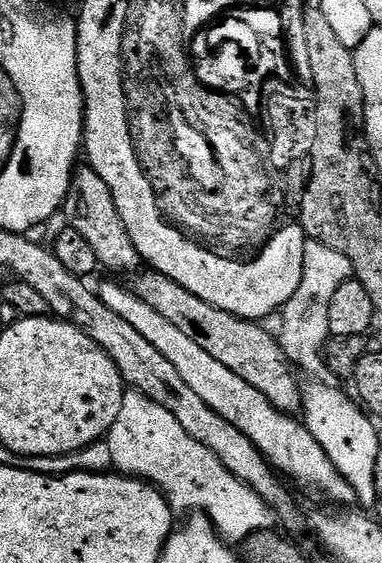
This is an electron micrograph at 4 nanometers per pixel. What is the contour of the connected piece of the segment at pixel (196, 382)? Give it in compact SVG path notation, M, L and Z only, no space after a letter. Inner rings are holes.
M106 284L100 288L100 295L108 310L120 314L120 318L125 318L135 330L140 330L140 334L144 334L144 338L148 338L148 342L152 342L152 346L156 346L156 350L160 350L160 354L164 354L164 358L168 358L168 362L176 366L180 378L184 378L184 382L188 382L188 386L192 386L192 390L196 390L196 394L200 394L200 398L204 398L204 402L208 402L212 410L219 412L228 422L232 422L232 426L236 426L236 430L243 432L279 473L299 480L304 487L311 488L314 492L323 492L328 499L338 503L335 505L350 506L355 503L352 485L341 476L337 466L329 460L328 454L301 419L285 416L283 412L276 410L270 405L268 398L260 394L260 390L248 386L244 378L232 374L228 366L216 362L212 354L207 354L199 344L192 342L192 338L187 338L184 330L176 330L176 326L172 326L168 318L156 314L156 310L148 306L148 302L140 302L138 295L127 285L125 288L122 284Z

